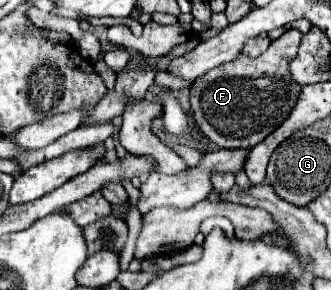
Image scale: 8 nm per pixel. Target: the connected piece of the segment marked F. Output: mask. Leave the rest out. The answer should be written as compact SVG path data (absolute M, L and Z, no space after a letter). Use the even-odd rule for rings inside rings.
M290 29L280 39L272 41L268 51L264 51L262 55L258 57L238 55L234 61L228 61L222 67L214 67L212 71L196 79L190 87L190 111L198 125L198 131L208 141L216 143L222 149L250 149L258 145L262 139L266 139L290 115L300 95L302 87L294 83L290 77L290 61L296 57L300 39L302 39L302 33L298 29Z

